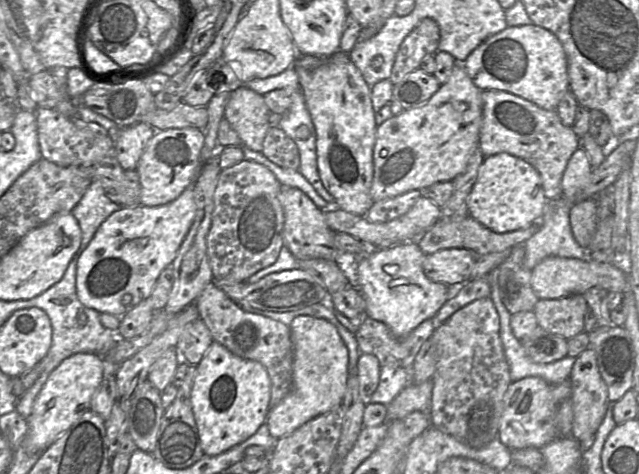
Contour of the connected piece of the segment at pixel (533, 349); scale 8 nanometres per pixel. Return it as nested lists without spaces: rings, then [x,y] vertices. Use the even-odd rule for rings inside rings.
[[[540,326],[527,337],[519,340],[528,357],[536,363],[552,363],[568,356],[568,340]]]

